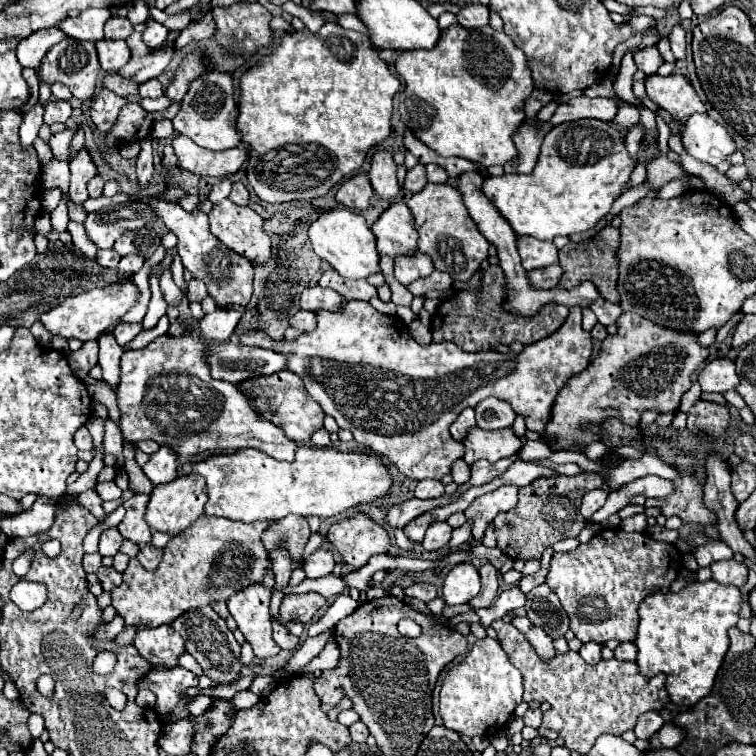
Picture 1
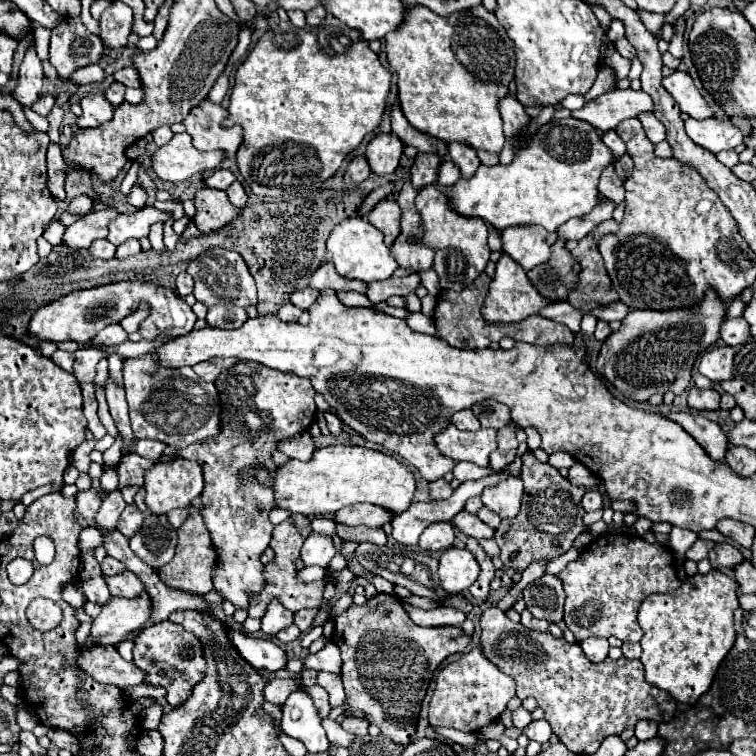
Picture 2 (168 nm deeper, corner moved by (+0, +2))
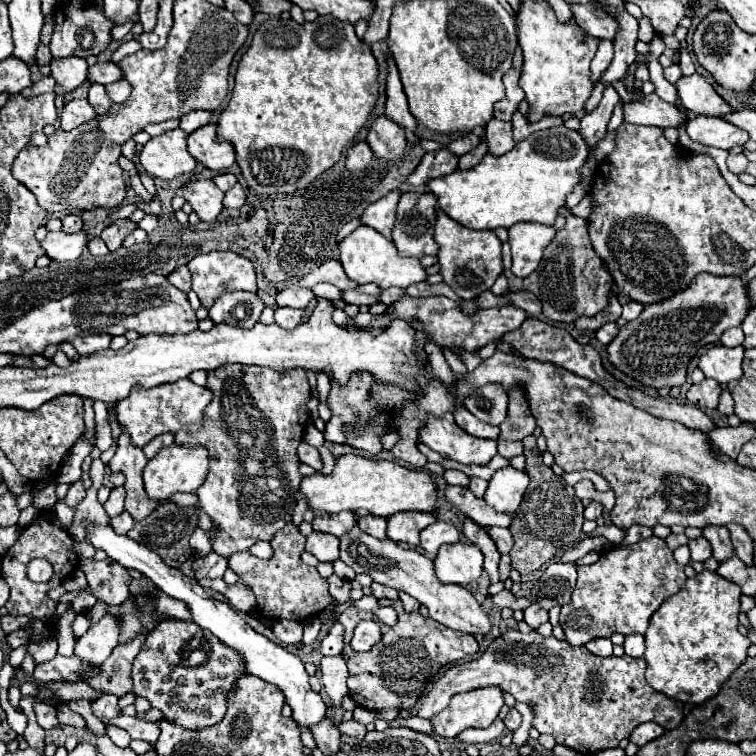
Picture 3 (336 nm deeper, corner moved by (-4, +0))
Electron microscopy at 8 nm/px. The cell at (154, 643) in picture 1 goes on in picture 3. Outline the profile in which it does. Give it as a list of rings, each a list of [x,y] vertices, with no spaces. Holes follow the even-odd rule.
[[[164,619],[156,625],[154,631],[148,633],[148,637],[146,637],[136,661],[134,661],[132,681],[134,681],[134,693],[138,697],[148,699],[154,709],[160,709],[162,719],[176,723],[176,725],[190,729],[190,731],[200,731],[200,729],[212,727],[222,721],[222,717],[228,709],[226,707],[228,693],[234,691],[236,679],[242,677],[244,673],[246,673],[246,667],[244,667],[242,655],[236,649],[222,645],[222,641],[218,641],[218,637],[214,637],[212,633],[206,633],[206,629],[200,629],[198,625],[194,625],[194,621]],[[204,643],[210,647],[208,655],[202,653]]]

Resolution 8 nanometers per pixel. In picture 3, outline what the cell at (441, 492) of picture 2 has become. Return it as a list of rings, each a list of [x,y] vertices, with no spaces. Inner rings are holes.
[[[448,485],[446,499],[452,501],[466,517],[474,519],[476,523],[480,523],[484,527],[492,527],[492,525],[508,527],[512,523],[512,515],[498,513],[484,499],[478,499],[468,487],[452,487],[452,485]]]

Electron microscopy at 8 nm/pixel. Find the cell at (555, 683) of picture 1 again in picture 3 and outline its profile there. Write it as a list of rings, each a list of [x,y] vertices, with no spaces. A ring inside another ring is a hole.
[[[510,629],[494,639],[480,659],[450,667],[434,683],[416,715],[430,719],[442,711],[456,693],[496,685],[504,693],[510,693],[516,701],[532,707],[532,727],[540,733],[552,735],[556,743],[570,747],[580,755],[592,755],[602,749],[618,747],[618,743],[640,723],[654,721],[664,729],[680,725],[684,717],[682,703],[654,691],[644,679],[644,669],[646,661],[642,657],[598,657],[586,647],[572,647],[556,637],[542,637],[536,631],[526,635]],[[592,675],[604,683],[598,693],[588,689]]]

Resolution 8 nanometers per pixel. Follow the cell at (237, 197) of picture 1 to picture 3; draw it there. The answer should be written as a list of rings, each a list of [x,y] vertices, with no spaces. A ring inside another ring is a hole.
[[[236,183],[230,191],[226,191],[224,207],[242,207],[244,203],[246,203],[246,195],[244,195],[244,189],[240,187],[240,183]]]

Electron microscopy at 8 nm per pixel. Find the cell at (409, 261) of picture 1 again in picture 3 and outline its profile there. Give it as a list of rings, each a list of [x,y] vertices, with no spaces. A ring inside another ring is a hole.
[[[402,193],[396,209],[396,223],[392,227],[392,241],[402,257],[436,255],[434,241],[436,197],[432,193]]]

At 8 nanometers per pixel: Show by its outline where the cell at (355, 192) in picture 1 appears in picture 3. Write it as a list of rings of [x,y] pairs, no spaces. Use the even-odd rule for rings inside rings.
[[[360,141],[360,143],[356,143],[356,145],[352,145],[352,147],[348,149],[346,167],[348,167],[350,171],[362,171],[362,169],[366,169],[366,165],[370,163],[370,159],[372,159],[372,149],[370,149],[370,145],[368,145],[366,141]]]

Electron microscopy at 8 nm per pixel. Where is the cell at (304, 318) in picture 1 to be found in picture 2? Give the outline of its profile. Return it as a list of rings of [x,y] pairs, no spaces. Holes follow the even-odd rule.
[[[284,303],[284,305],[280,307],[280,311],[278,311],[278,319],[288,321],[288,323],[294,323],[294,321],[298,321],[298,317],[300,317],[302,313],[304,313],[304,311],[302,311],[300,307],[296,307],[296,305],[292,305],[292,303]]]

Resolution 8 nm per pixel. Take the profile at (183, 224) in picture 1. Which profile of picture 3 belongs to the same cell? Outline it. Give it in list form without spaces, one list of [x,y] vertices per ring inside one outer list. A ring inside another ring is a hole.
[[[214,251],[214,257],[194,257],[188,263],[192,291],[204,307],[228,291],[256,291],[256,269],[250,259],[232,251]]]

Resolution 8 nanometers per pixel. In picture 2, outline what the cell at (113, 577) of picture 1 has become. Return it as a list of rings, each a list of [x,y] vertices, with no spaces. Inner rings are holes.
[[[122,571],[118,575],[108,575],[104,579],[106,579],[106,585],[108,585],[112,595],[134,597],[134,595],[140,595],[144,591],[144,587],[138,581],[138,577],[134,573],[130,573],[130,571]]]

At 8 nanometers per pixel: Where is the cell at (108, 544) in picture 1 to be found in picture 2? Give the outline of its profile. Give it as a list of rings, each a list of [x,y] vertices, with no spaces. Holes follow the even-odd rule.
[[[112,491],[100,505],[100,511],[96,515],[96,523],[98,523],[98,529],[100,529],[100,535],[106,537],[110,531],[116,529],[116,523],[120,519],[120,513],[124,511],[126,507],[126,501],[122,499],[120,491]]]

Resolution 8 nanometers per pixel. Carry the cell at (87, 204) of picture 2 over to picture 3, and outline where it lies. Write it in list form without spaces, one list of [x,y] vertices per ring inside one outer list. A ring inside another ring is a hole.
[[[78,215],[62,217],[62,231],[64,233],[78,233],[82,229],[82,219]]]

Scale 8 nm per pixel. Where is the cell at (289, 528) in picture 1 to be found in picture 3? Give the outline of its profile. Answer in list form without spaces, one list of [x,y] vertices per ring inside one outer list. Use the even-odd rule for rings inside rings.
[[[290,523],[286,525],[286,529],[280,529],[270,541],[273,555],[266,563],[248,551],[234,553],[230,557],[230,567],[238,573],[240,583],[254,591],[258,599],[258,611],[264,619],[304,621],[334,603],[328,593],[328,581],[320,577],[315,567],[302,563],[301,554],[305,550],[305,543],[306,537],[298,533],[298,527],[294,523]]]

